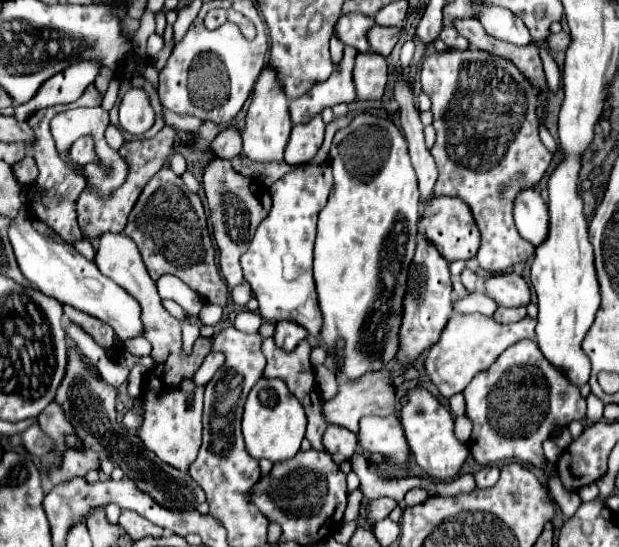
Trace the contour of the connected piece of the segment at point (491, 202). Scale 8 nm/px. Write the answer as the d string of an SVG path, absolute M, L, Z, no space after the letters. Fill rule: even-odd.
M451 49L443 53L431 53L425 55L423 65L421 65L421 87L423 93L431 99L433 107L433 127L437 131L437 141L431 149L431 155L437 161L439 169L439 179L435 185L435 195L437 197L457 197L465 201L471 207L471 213L481 229L481 249L477 253L479 267L485 269L491 275L501 275L509 267L517 263L525 263L527 259L533 257L535 247L525 241L515 223L513 223L513 199L521 191L521 187L535 187L545 171L549 169L549 163L553 155L549 149L541 143L537 127L537 105L539 105L539 93L521 75L521 71L503 57L497 57L493 53L481 51L481 49ZM517 111L517 125L497 125L497 123L509 123L509 113Z

